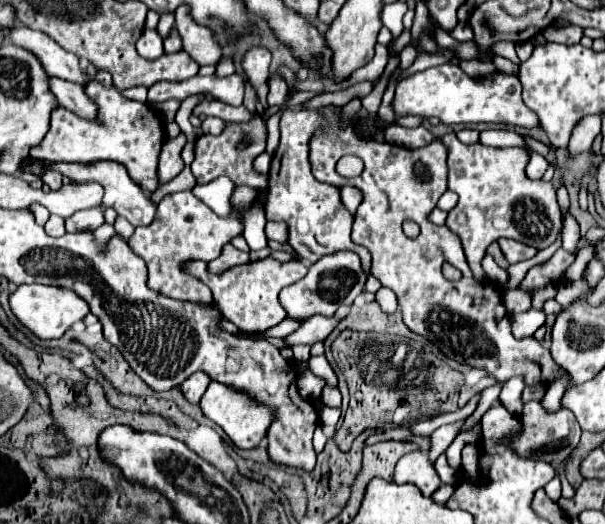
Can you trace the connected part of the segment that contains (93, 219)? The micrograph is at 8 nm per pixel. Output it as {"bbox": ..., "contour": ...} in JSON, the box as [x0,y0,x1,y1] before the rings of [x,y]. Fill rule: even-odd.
{"bbox":[65,205,105,233],"contour":[[[99,205],[99,207],[91,207],[91,209],[75,213],[71,219],[65,221],[65,225],[67,225],[69,233],[77,233],[77,231],[93,231],[99,225],[103,225],[103,221],[105,221],[103,207]]]}

